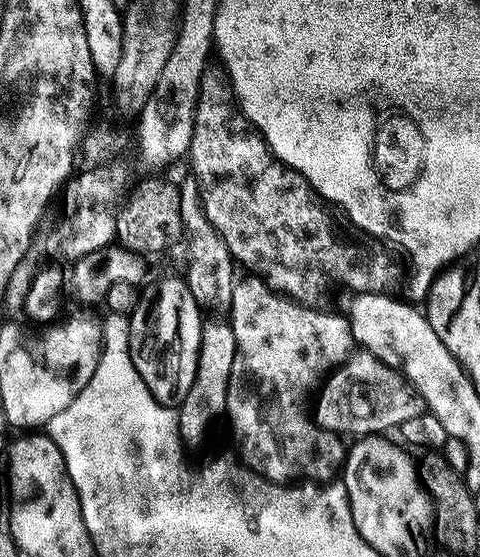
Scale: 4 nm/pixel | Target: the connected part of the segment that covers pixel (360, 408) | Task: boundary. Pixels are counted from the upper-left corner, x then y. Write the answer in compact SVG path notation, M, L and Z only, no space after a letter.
M366 352L352 353L338 373L326 379L318 398L324 407L319 406L316 410L314 407L315 421L340 436L391 432L387 430L393 429L394 426L395 429L402 428L409 420L428 413L427 401L406 375Z

